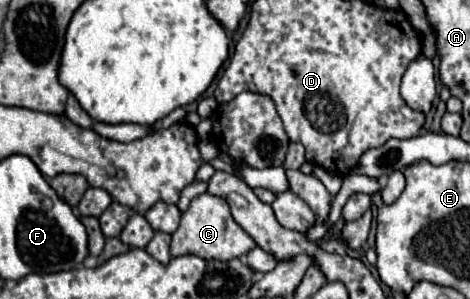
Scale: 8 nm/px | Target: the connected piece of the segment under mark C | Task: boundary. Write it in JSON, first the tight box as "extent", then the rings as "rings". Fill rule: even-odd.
{"extent":[170,192,256,262],"rings":[[[204,192],[198,198],[194,198],[190,208],[182,214],[180,226],[172,234],[170,254],[172,256],[194,254],[194,256],[200,256],[204,260],[230,262],[232,258],[246,256],[254,246],[256,246],[256,242],[234,222],[230,208],[228,208],[228,202],[224,198],[218,198],[218,196]]]}

